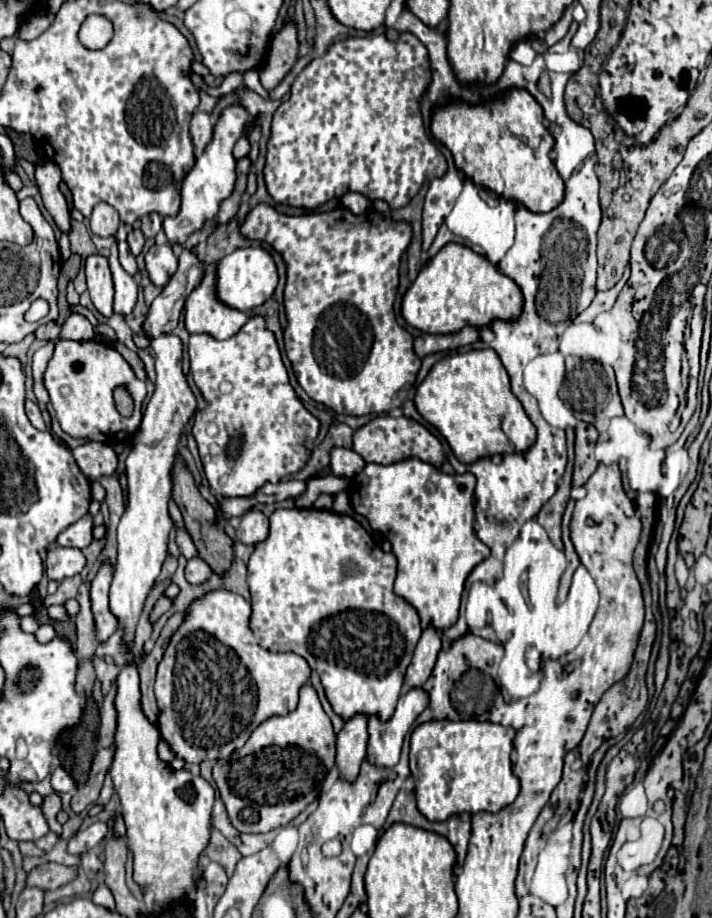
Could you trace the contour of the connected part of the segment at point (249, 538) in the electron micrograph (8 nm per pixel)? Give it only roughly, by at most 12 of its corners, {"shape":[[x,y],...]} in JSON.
{"shape":[[250,509],[236,535],[246,545],[268,537],[268,517]]}

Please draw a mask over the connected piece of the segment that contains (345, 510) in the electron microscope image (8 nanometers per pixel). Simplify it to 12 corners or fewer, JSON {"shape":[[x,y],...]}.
{"shape":[[342,491],[334,495],[334,511],[353,514],[350,497]]}

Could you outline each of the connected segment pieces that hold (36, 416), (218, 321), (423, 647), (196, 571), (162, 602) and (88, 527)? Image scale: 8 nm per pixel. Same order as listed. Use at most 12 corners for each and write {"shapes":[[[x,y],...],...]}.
{"shapes":[[[26,401],[26,415],[40,431],[48,431],[36,403]],[[216,263],[186,299],[186,329],[230,339],[248,321],[216,299]],[[434,625],[422,631],[404,687],[422,687],[442,647]],[[200,557],[188,559],[186,579],[200,585],[212,569]],[[160,597],[150,613],[155,623],[170,609],[172,599]],[[92,515],[58,535],[58,545],[84,549],[92,543]]]}

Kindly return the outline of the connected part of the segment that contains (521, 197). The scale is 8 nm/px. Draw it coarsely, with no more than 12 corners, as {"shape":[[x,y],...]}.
{"shape":[[528,91],[432,109],[456,167],[534,213],[562,203]]}

